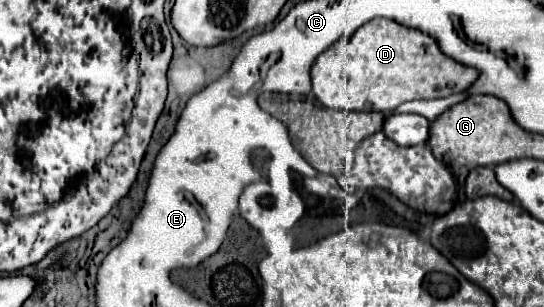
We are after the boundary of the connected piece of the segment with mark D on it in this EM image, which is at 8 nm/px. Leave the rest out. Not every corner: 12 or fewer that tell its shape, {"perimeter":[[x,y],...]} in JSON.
{"perimeter":[[372,19],[312,63],[324,107],[380,111],[462,93],[476,69]]}

